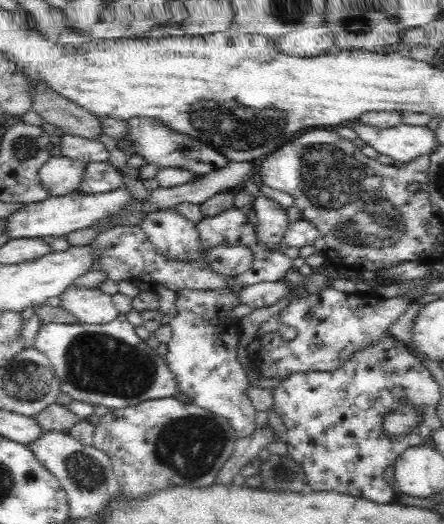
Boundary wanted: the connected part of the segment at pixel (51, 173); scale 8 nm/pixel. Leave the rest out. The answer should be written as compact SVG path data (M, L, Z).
M64 155L50 156L39 167L40 183L51 197L66 196L80 187L86 163Z

